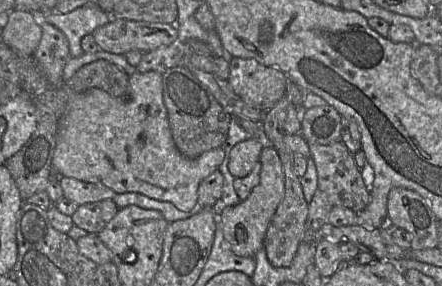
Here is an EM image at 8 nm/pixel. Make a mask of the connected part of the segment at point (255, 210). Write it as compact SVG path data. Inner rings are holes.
M269 143L260 153L260 181L250 195L233 206L226 207L219 215L223 234L232 251L242 257L254 257L263 247L264 237L269 223L285 194L285 179L282 164L277 151Z

